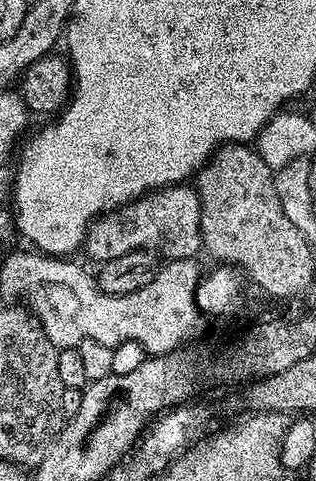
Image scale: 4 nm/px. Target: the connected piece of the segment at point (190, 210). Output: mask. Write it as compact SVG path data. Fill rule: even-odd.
M185 183L146 193L131 204L98 217L86 231L84 252L97 262L120 258L132 250L154 252L163 261L193 260L203 251L200 234L200 200L193 187Z

